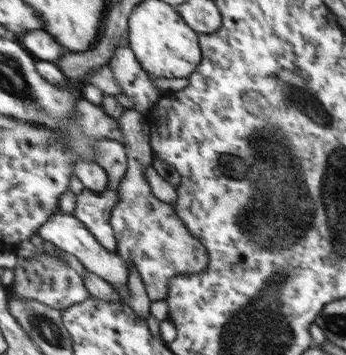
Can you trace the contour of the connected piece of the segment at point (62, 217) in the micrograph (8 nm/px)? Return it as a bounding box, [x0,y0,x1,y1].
[39,209,130,302]

